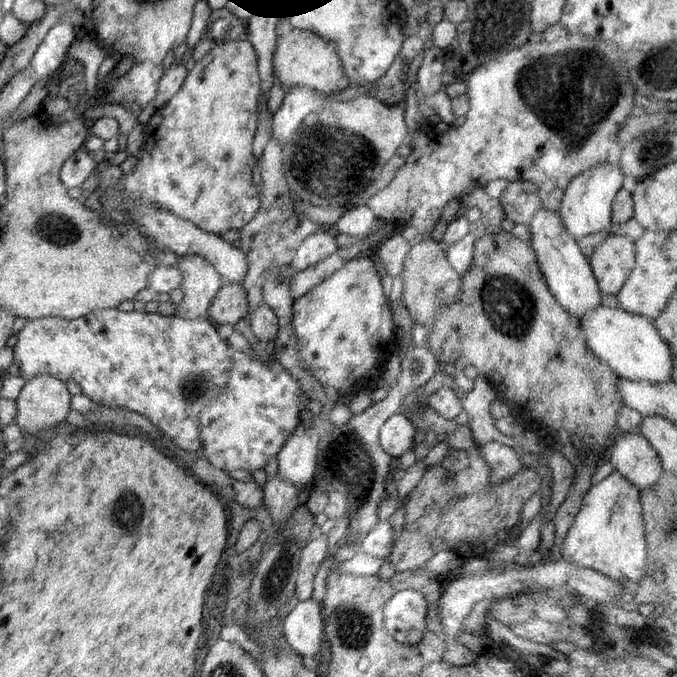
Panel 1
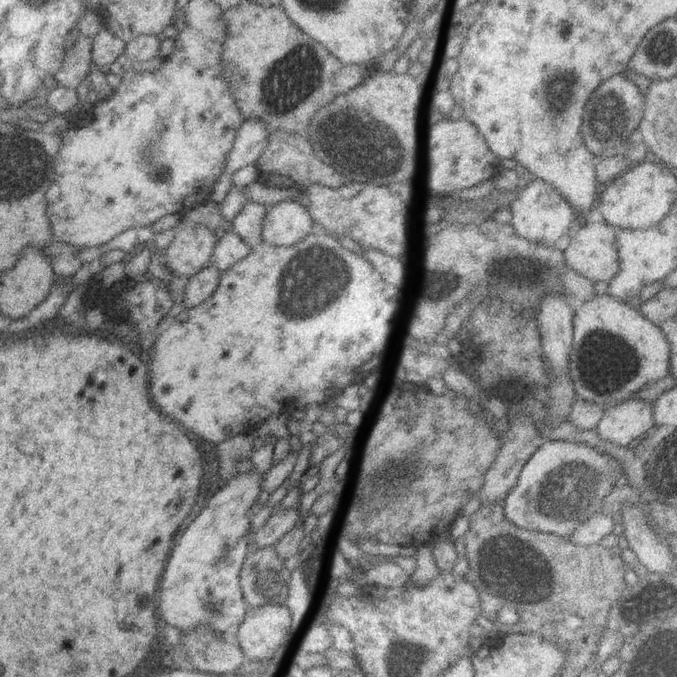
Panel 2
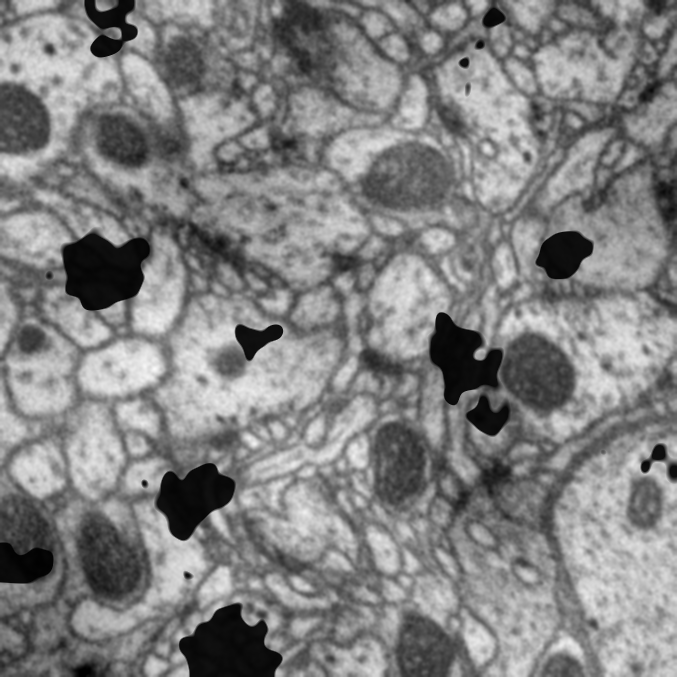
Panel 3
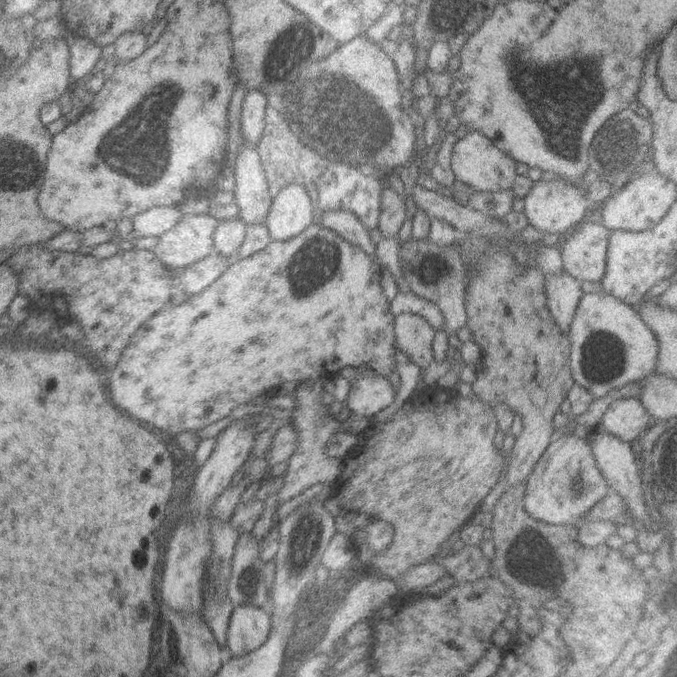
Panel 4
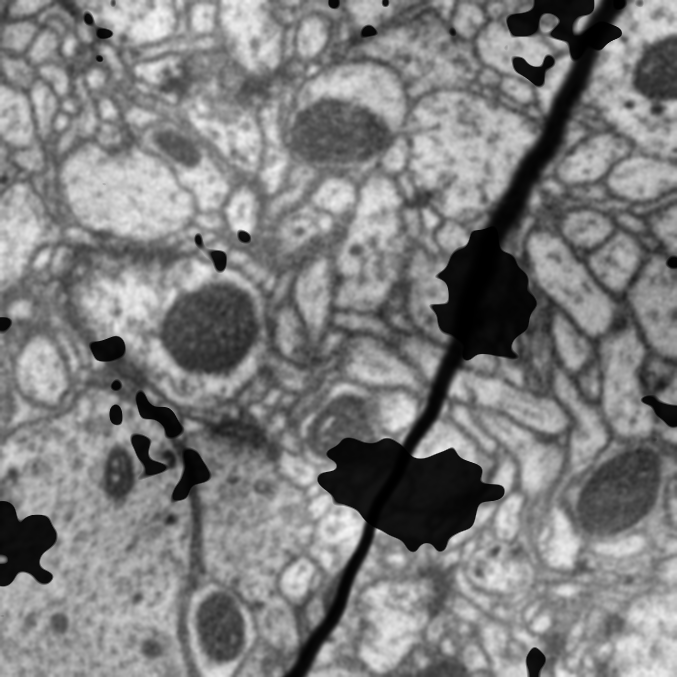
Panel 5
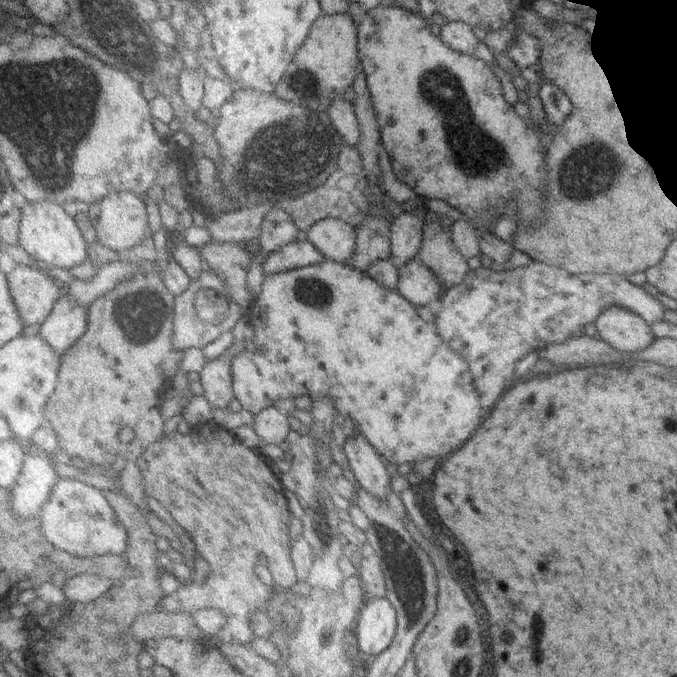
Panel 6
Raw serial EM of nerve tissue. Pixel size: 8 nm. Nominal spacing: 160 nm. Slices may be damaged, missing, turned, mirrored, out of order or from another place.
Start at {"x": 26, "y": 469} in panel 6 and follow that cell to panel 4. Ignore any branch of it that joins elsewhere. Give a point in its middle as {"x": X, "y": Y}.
{"x": 615, "y": 458}

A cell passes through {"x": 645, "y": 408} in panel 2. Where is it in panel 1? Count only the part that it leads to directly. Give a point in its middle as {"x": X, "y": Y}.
{"x": 674, "y": 451}

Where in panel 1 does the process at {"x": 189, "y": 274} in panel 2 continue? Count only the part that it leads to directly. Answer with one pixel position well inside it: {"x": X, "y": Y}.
{"x": 202, "y": 282}

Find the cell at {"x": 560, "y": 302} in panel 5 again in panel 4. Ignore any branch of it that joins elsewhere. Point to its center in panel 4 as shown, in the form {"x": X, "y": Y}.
{"x": 609, "y": 346}

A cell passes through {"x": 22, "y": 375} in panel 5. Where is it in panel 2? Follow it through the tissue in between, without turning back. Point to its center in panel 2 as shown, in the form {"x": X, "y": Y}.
{"x": 20, "y": 292}

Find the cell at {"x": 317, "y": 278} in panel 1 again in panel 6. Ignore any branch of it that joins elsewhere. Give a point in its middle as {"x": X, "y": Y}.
{"x": 296, "y": 255}

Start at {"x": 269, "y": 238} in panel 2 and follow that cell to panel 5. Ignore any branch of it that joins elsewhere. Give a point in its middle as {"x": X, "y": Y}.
{"x": 335, "y": 194}

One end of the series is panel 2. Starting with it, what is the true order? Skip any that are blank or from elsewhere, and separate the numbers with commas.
2, 4, 6, 1, 3, 5

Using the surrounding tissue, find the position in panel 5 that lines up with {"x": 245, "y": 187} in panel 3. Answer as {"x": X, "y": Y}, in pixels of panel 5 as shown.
{"x": 498, "y": 120}

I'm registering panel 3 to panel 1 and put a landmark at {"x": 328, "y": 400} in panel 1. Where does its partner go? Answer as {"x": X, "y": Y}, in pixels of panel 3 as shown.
{"x": 411, "y": 395}

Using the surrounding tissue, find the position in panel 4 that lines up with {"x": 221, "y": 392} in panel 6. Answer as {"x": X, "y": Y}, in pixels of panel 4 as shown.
{"x": 417, "y": 357}

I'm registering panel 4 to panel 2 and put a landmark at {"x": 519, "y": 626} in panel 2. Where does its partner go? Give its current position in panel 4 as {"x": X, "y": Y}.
{"x": 546, "y": 624}

